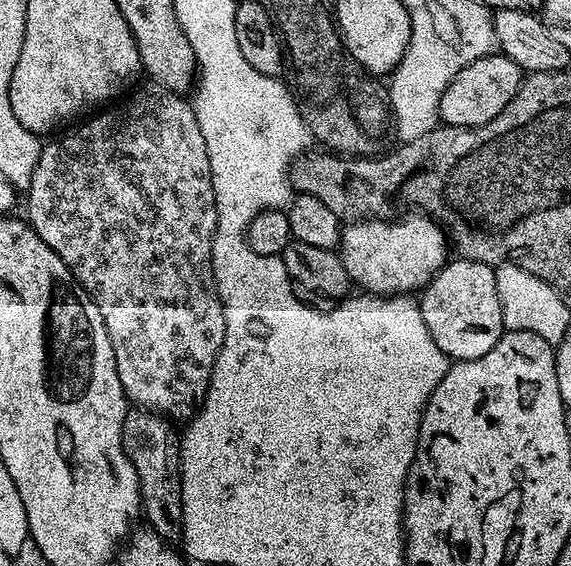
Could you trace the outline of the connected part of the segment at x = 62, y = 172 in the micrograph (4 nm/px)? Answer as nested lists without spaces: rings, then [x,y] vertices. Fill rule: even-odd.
[[[158,84],[150,85],[143,86],[140,90],[133,91],[134,89],[132,89],[122,101],[115,104],[120,104],[120,106],[112,105],[107,108],[112,108],[112,110],[104,109],[99,112],[104,112],[104,114],[96,113],[91,116],[96,116],[96,118],[88,117],[86,119],[88,122],[84,126],[76,125],[74,127],[76,130],[72,134],[64,133],[59,136],[64,136],[64,138],[59,138],[56,142],[49,143],[48,146],[46,143],[40,149],[31,184],[25,190],[28,214],[26,217],[29,219],[31,227],[37,232],[37,236],[41,236],[41,240],[45,240],[45,244],[49,244],[49,248],[53,248],[53,252],[57,252],[57,256],[61,256],[61,260],[65,260],[65,264],[74,274],[75,279],[87,289],[88,296],[97,304],[109,340],[113,344],[117,376],[121,380],[124,394],[136,407],[150,412],[152,415],[168,414],[171,418],[187,420],[199,409],[203,397],[207,394],[207,387],[211,385],[211,373],[215,367],[221,344],[225,340],[225,328],[227,327],[211,263],[211,245],[217,224],[217,208],[215,207],[215,193],[209,168],[209,152],[205,148],[205,136],[201,136],[201,128],[197,124],[197,116],[192,103],[188,99],[186,102],[183,99],[186,97],[182,93]]]

